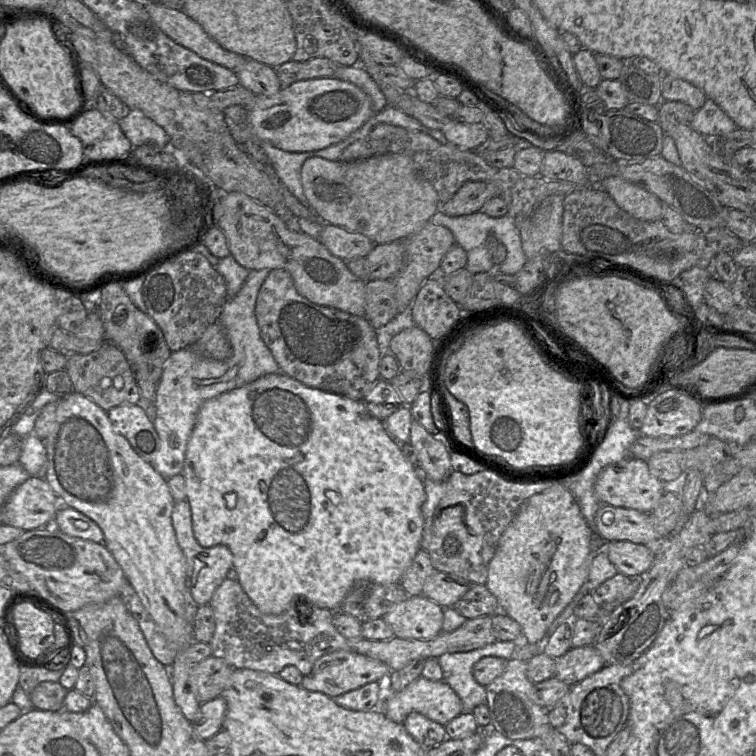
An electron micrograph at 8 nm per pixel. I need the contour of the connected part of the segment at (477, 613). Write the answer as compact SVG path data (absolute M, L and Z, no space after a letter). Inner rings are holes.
M471 584L454 608L468 620L493 615L499 611L497 599L485 584Z

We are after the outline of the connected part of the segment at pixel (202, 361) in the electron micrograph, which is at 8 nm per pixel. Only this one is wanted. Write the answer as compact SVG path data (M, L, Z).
M266 269L250 271L240 291L226 301L219 322L232 347L230 358L224 361L208 359L201 356L192 347L186 347L171 352L164 365L156 388L156 417L153 422L160 439L160 448L151 464L166 482L183 471L187 443L204 402L265 375L280 372L271 351L261 338L255 315L257 296L269 271Z

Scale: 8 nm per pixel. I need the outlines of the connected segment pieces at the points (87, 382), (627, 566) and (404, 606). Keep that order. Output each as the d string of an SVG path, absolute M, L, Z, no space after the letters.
M104 342L89 354L68 358L65 371L70 377L73 391L89 398L106 412L116 406L136 404L140 399L133 370L124 353L112 342Z
M628 541L608 542L605 549L618 573L630 578L645 574L651 568L655 556L649 547Z
M408 596L382 618L391 627L395 637L410 640L428 640L442 632L443 611L443 607L425 596Z

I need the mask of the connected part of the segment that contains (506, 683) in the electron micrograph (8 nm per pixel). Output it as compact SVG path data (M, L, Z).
M514 656L506 661L503 673L485 686L491 728L512 740L540 738L552 728L548 718L549 709L538 703L535 683L528 679L526 668L526 660Z

